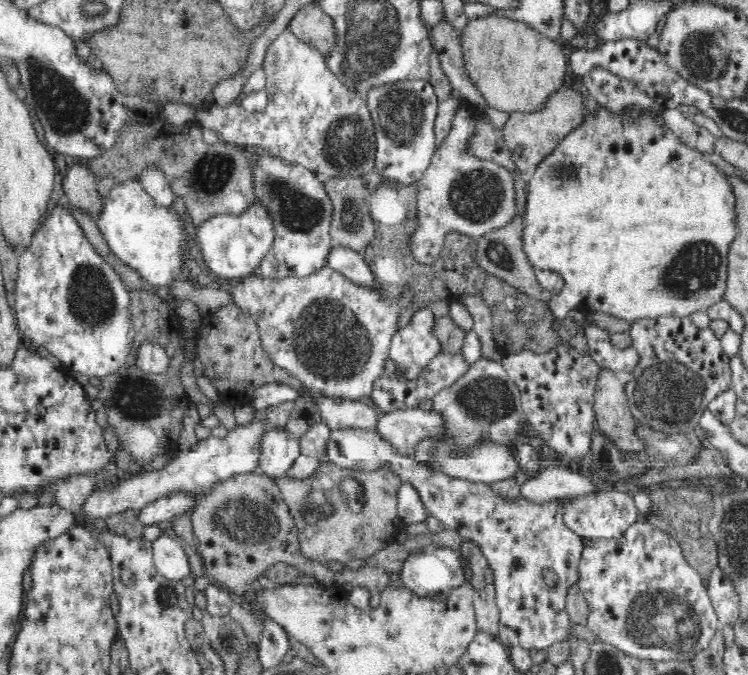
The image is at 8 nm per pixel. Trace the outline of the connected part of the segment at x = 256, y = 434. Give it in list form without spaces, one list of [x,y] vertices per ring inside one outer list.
[[[259,415],[248,426],[236,424],[234,430],[228,430],[222,439],[209,437],[200,442],[198,448],[179,453],[162,470],[130,477],[111,489],[95,488],[84,502],[84,512],[82,512],[84,519],[94,522],[98,518],[105,519],[111,514],[126,509],[143,509],[166,493],[172,494],[172,492],[182,489],[194,491],[196,496],[202,496],[231,477],[260,472],[260,453],[263,450],[265,435],[280,430],[287,430],[286,426],[282,429],[275,427],[268,419]]]

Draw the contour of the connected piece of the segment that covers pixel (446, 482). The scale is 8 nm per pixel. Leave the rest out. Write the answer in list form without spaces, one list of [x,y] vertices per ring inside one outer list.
[[[338,428],[338,430],[334,430],[332,432],[327,452],[325,456],[329,459],[331,463],[334,463],[339,468],[351,469],[356,471],[364,471],[364,472],[376,472],[376,470],[390,470],[392,475],[396,475],[398,479],[402,483],[408,483],[410,487],[414,487],[426,510],[428,510],[429,514],[432,516],[436,516],[440,521],[443,522],[445,527],[450,527],[459,532],[459,534],[463,537],[463,539],[471,540],[471,542],[476,542],[483,551],[483,554],[490,562],[490,566],[492,566],[492,570],[494,570],[494,576],[496,576],[496,580],[492,580],[492,584],[496,584],[495,590],[495,599],[496,604],[499,608],[499,632],[497,635],[497,639],[504,644],[506,647],[519,646],[530,650],[531,648],[536,648],[538,650],[546,650],[552,647],[555,643],[563,641],[568,642],[570,638],[570,632],[572,632],[572,620],[568,618],[568,615],[565,611],[565,602],[566,602],[566,594],[568,594],[568,590],[576,584],[578,580],[578,563],[580,560],[580,556],[582,554],[582,550],[584,549],[584,542],[582,542],[583,538],[577,536],[574,531],[570,530],[566,526],[566,523],[563,519],[563,502],[559,500],[548,501],[544,503],[536,503],[536,501],[532,501],[524,496],[520,496],[517,499],[504,499],[500,498],[491,488],[490,485],[485,483],[472,483],[466,480],[460,479],[452,479],[447,478],[446,476],[440,475],[438,473],[432,473],[432,471],[428,471],[428,469],[424,469],[424,467],[418,465],[418,463],[414,463],[410,456],[406,456],[398,451],[398,448],[383,438],[376,429],[366,429],[357,431],[351,428]]]

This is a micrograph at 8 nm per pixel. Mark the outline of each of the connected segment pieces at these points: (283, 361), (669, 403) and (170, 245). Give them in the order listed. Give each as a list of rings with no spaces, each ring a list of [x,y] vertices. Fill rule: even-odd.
[[[330,266],[306,278],[292,276],[271,282],[255,273],[242,279],[231,290],[232,301],[258,319],[262,345],[276,368],[290,373],[316,395],[358,400],[371,396],[374,382],[386,374],[390,342],[397,331],[397,318],[404,310],[397,308],[397,300],[385,300],[386,295],[382,297],[378,292],[352,282]]]
[[[657,316],[636,319],[630,323],[631,346],[639,359],[628,376],[624,377],[623,391],[628,401],[628,409],[638,426],[649,426],[665,435],[690,434],[700,423],[701,417],[709,409],[709,402],[723,392],[732,389],[732,367],[729,357],[722,348],[721,340],[706,326],[700,328],[690,316]]]
[[[122,179],[119,184],[114,184],[104,197],[102,216],[96,223],[112,253],[124,264],[138,270],[150,284],[169,286],[172,280],[180,277],[190,246],[184,219],[173,206],[159,206],[139,179]]]

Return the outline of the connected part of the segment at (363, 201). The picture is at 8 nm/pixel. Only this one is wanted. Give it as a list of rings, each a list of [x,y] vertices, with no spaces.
[[[376,171],[360,178],[324,179],[324,187],[334,206],[329,228],[333,246],[341,246],[362,253],[368,245],[372,244],[372,240],[376,238],[377,222],[372,219],[368,211],[369,196],[372,194],[371,190],[376,190],[376,186],[382,182],[382,179],[383,176]]]

